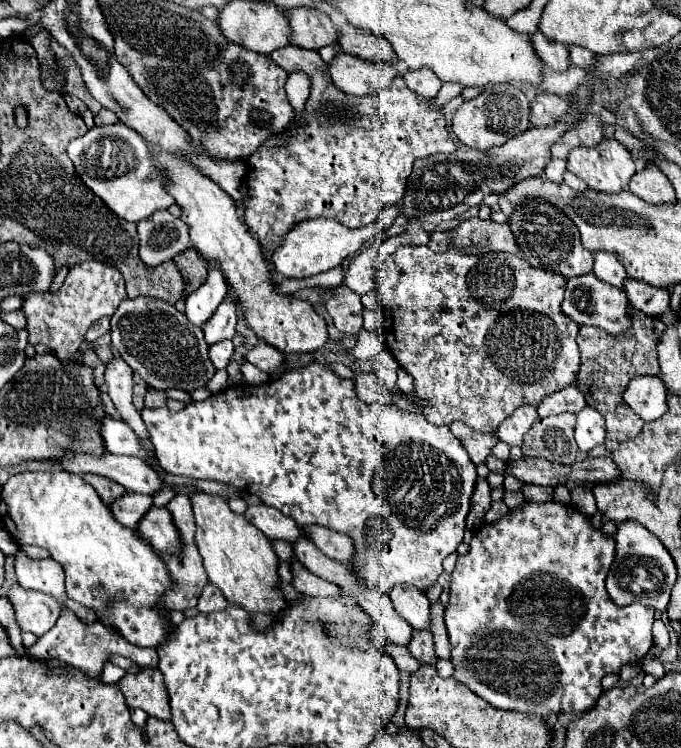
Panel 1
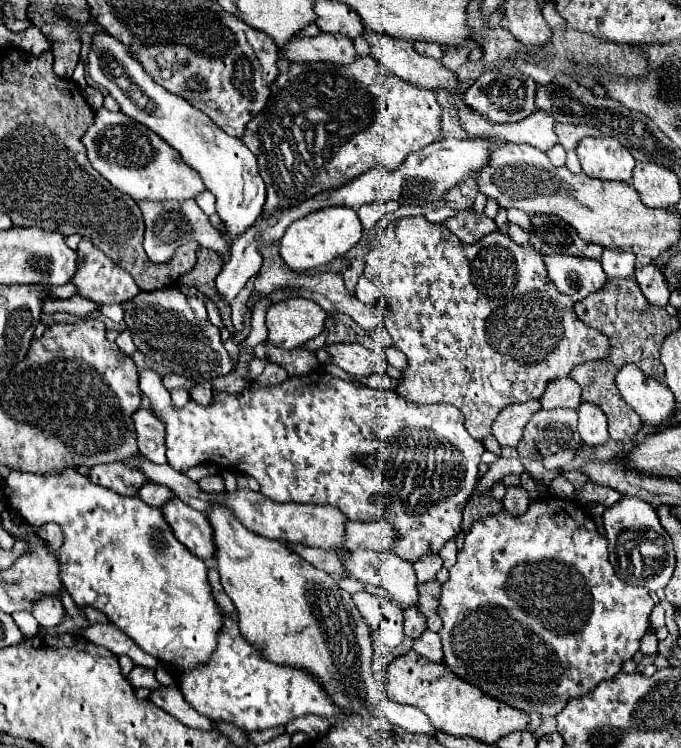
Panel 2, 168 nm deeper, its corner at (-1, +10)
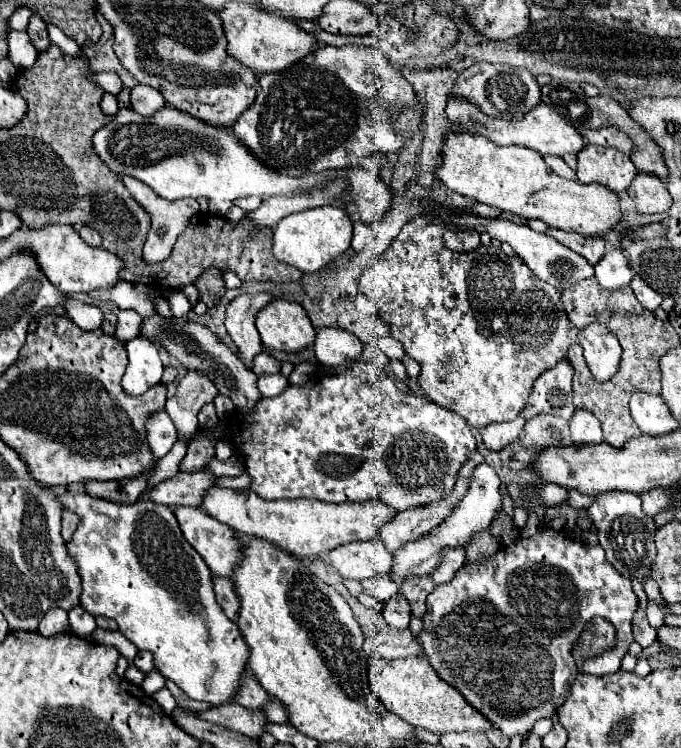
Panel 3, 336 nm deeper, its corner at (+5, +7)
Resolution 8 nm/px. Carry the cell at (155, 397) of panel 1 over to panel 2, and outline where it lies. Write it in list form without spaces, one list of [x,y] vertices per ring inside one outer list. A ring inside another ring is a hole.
[[[169,373],[169,375],[165,375],[163,385],[169,391],[173,391],[173,389],[185,389],[185,391],[189,391],[191,387],[195,387],[195,381],[187,379],[187,377],[181,377],[181,375],[175,375],[175,373]]]

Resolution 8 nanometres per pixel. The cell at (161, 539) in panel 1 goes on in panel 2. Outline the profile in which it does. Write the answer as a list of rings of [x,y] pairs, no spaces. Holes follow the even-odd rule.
[[[177,497],[163,505],[163,515],[167,523],[175,529],[175,537],[197,557],[201,557],[207,565],[215,561],[215,543],[211,539],[213,527],[205,513],[191,509],[187,503]]]

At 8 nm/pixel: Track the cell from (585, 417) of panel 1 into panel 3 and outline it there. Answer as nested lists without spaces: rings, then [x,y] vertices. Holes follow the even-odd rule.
[[[575,410],[573,418],[569,420],[569,428],[571,428],[571,436],[575,444],[601,444],[603,442],[601,424],[587,410]]]

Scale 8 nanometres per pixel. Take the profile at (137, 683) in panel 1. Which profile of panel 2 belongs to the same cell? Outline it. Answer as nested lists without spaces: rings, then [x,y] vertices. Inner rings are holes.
[[[163,687],[159,691],[151,691],[149,697],[155,705],[159,705],[161,709],[165,709],[167,713],[171,713],[175,719],[179,719],[183,725],[191,727],[191,729],[203,729],[203,731],[211,731],[215,729],[211,719],[201,715],[197,709],[193,709],[183,693],[179,693],[177,687]]]

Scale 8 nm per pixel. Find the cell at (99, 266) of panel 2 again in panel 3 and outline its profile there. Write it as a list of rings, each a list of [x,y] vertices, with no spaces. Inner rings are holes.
[[[81,228],[81,230],[79,230],[79,236],[81,236],[89,246],[93,246],[93,248],[101,246],[101,236],[99,236],[93,228]]]

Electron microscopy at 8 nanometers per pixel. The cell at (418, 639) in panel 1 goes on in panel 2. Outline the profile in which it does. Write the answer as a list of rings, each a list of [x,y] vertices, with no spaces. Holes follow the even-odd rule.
[[[407,607],[403,609],[403,617],[405,617],[405,623],[403,623],[403,633],[411,639],[417,639],[423,631],[425,631],[425,621],[423,621],[423,615],[419,613],[417,607]]]

